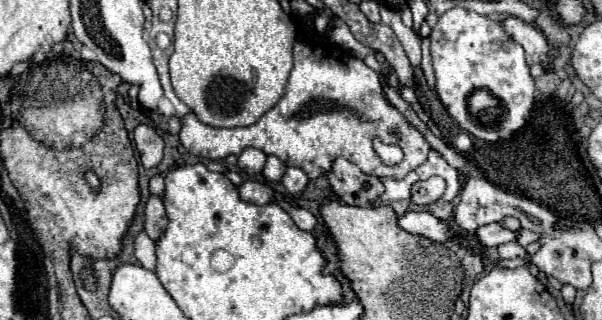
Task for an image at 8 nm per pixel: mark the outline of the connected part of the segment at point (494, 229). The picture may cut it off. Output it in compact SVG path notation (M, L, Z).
M498 222L480 226L480 228L476 228L472 234L474 234L474 236L480 240L480 244L486 246L486 248L490 248L490 246L500 246L500 244L512 242L512 240L516 238L516 232L502 228Z

